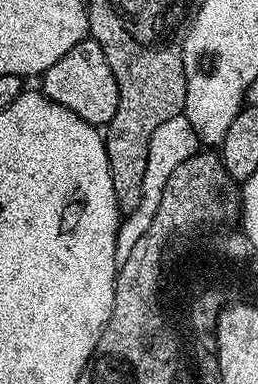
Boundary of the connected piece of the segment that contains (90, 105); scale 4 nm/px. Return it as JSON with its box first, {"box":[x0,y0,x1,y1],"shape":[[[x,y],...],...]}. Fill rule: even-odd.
{"box":[42,37,117,128],"shape":[[[90,37],[81,40],[57,65],[42,72],[42,94],[51,102],[77,113],[87,123],[102,128],[117,113],[117,81],[113,77],[113,69],[109,69],[109,61],[105,61],[105,49],[97,45]]]}

